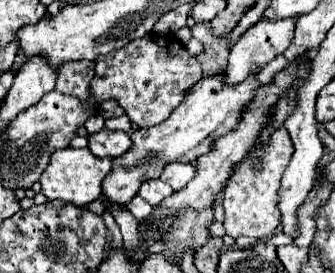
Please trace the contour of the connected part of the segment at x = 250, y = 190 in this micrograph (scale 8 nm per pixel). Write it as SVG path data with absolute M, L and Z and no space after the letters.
M280 129L272 133L272 139L258 151L258 157L260 157L260 171L254 171L252 161L244 161L234 169L232 179L228 179L224 187L224 197L222 197L222 205L226 211L224 227L226 227L226 233L234 239L242 235L264 239L264 237L270 237L280 225L276 193L280 187L280 177L292 157L292 139L288 137L288 131Z

